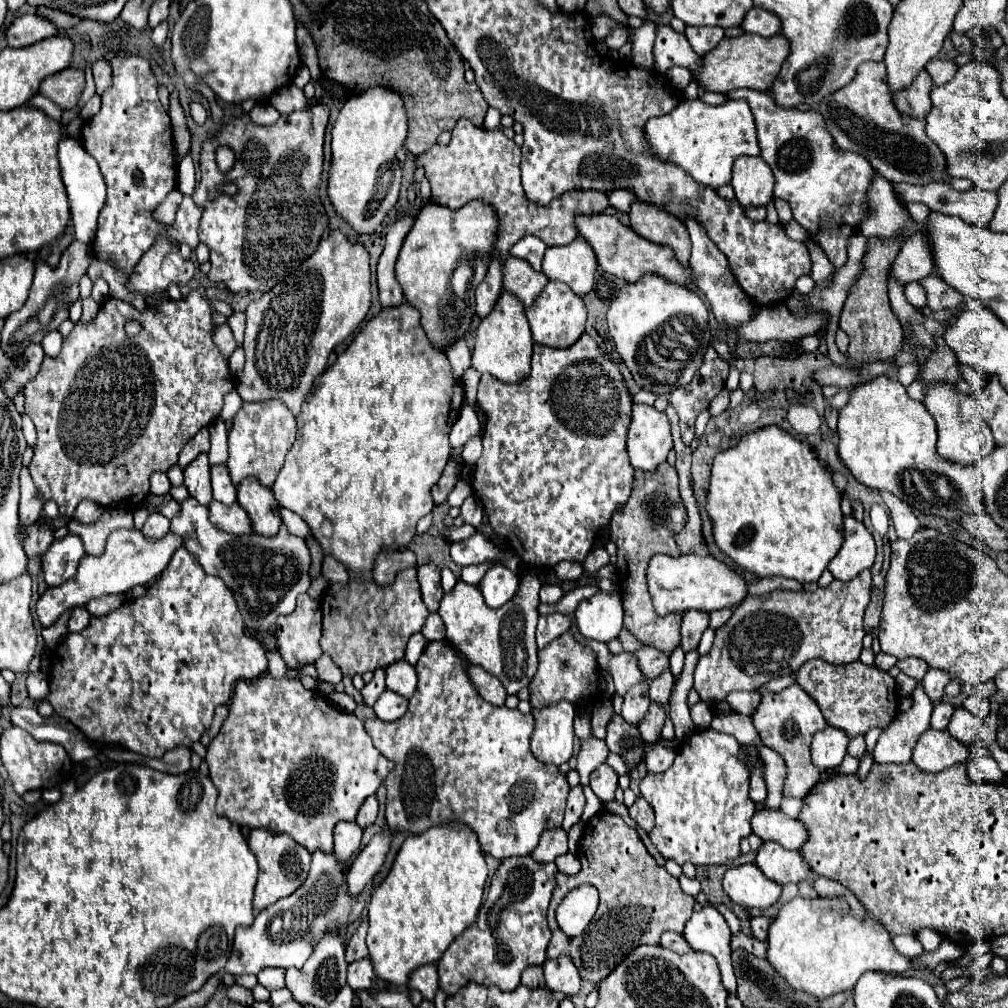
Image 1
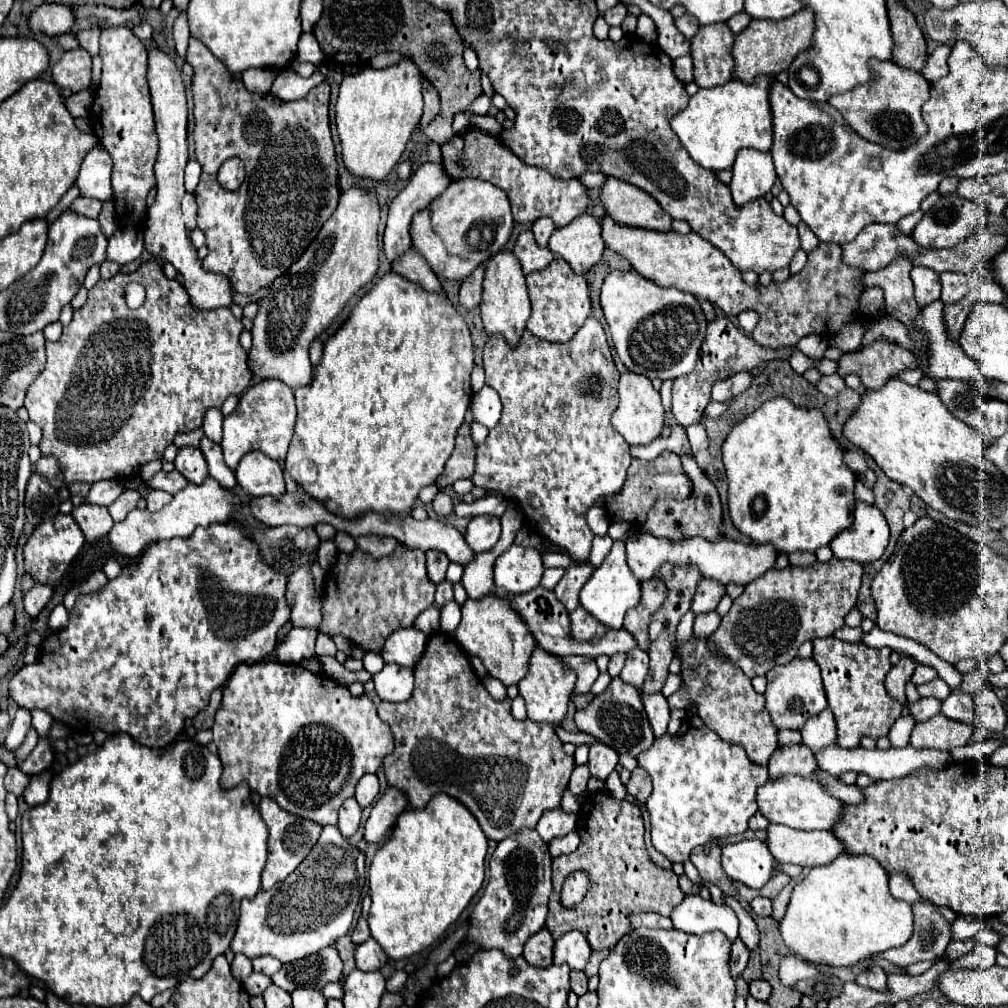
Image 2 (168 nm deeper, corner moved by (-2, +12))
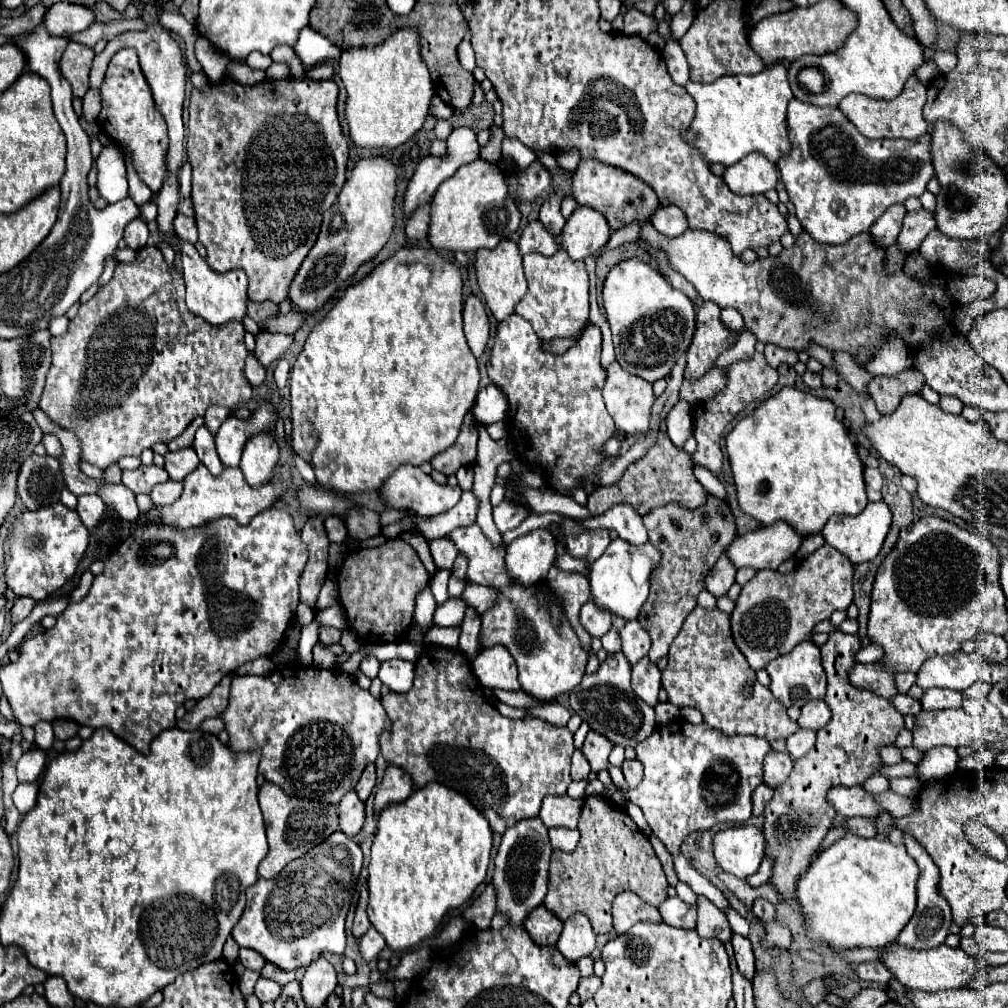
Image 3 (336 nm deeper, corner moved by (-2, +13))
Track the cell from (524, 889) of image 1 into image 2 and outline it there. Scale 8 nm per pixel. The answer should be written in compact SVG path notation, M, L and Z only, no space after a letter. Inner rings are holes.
M524 828L504 840L498 842L494 854L490 856L490 880L480 898L480 902L472 910L472 924L466 938L474 940L478 948L500 948L508 954L508 958L516 958L522 954L526 940L544 928L548 916L548 898L552 892L552 858L548 854L546 842L538 836L534 828Z

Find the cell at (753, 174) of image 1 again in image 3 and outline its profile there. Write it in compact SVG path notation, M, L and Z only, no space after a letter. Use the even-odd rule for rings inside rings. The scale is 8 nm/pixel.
M750 153L740 163L726 167L724 183L736 195L758 195L776 187L778 169L762 153Z

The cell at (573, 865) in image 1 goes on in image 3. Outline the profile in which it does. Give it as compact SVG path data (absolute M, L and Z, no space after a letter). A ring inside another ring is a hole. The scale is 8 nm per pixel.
M552 827L550 829L550 843L554 849L572 851L572 849L576 849L578 839L580 839L578 829L564 829L564 827Z

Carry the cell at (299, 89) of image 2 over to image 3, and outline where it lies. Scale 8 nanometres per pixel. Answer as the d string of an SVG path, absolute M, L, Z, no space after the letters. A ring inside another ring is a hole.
M322 63L322 65L316 65L316 67L308 69L308 71L306 71L306 77L308 77L308 79L330 79L332 73L334 73L332 65Z

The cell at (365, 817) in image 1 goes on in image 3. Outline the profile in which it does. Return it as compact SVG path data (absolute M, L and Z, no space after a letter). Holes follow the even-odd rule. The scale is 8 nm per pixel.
M368 765L368 767L364 769L360 781L356 783L356 793L358 793L360 801L366 801L366 799L368 799L368 795L370 795L372 789L374 789L374 785L376 785L376 769L374 769L374 765Z

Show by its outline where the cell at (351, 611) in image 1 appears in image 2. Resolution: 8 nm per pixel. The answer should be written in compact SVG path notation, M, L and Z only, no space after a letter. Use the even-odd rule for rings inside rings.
M398 544L392 554L376 560L356 548L350 556L340 554L328 574L320 632L328 636L342 634L366 652L380 652L396 628L412 626L416 616L434 602L434 592L436 584L432 584L426 574L422 550Z

